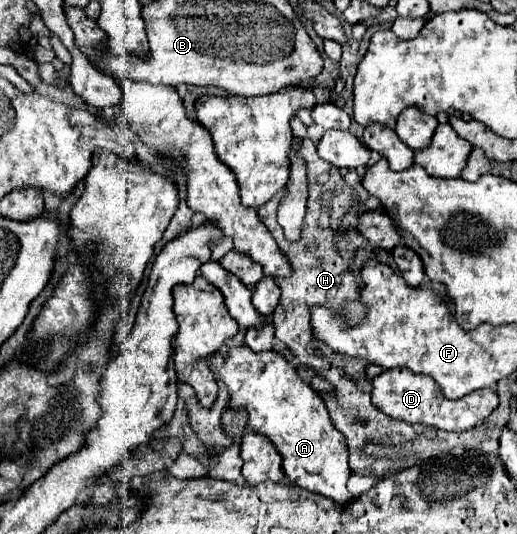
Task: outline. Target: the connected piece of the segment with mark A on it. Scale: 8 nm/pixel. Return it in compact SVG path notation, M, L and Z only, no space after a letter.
M248 345L232 347L228 351L222 367L216 369L216 373L228 387L230 409L234 409L234 411L244 409L248 413L246 427L258 435L266 435L274 443L274 447L282 455L284 473L296 487L302 487L312 493L320 493L324 497L334 499L336 503L346 503L352 499L352 495L346 489L346 481L350 477L346 437L332 425L322 397L308 383L304 383L298 377L296 367L282 353L276 353L272 349L254 353Z

